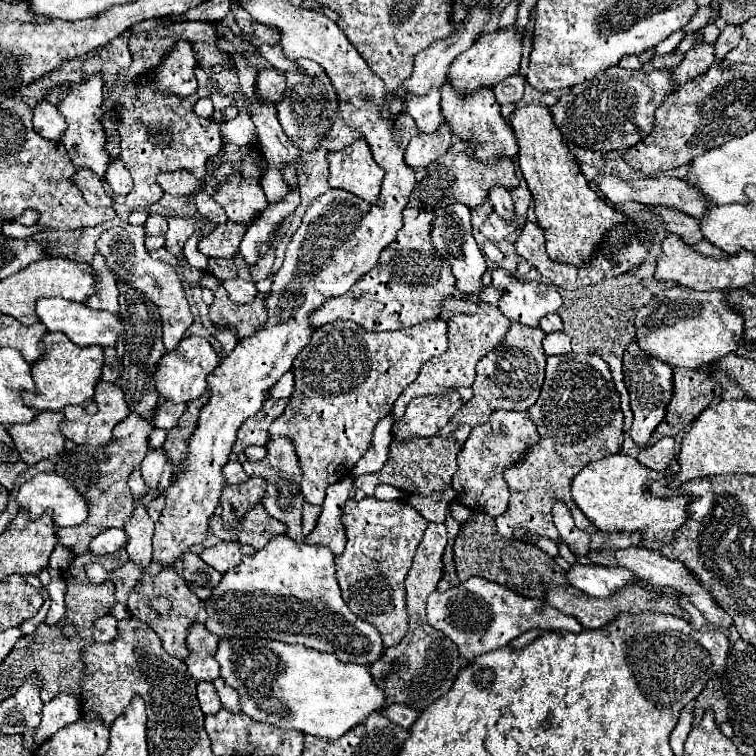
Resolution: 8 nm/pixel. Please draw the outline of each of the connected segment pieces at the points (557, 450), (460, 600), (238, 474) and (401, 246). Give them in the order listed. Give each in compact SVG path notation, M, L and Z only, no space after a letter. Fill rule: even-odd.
M568 352L568 354L560 354L560 356L548 356L546 358L546 380L540 390L540 398L526 412L540 434L540 442L532 450L528 450L528 454L524 454L524 458L520 462L514 462L512 466L508 466L504 470L504 480L510 490L510 502L508 502L508 510L494 518L498 534L502 538L514 538L514 534L518 530L524 530L526 534L536 534L540 538L558 540L560 534L552 521L552 500L554 498L560 498L566 504L570 504L570 512L572 512L578 528L596 532L598 528L594 524L590 524L590 520L580 512L580 508L572 500L568 484L592 460L604 458L610 454L618 454L622 450L622 442L624 442L622 410L620 410L620 398L614 388L608 364L600 356L594 356L594 354Z
M468 578L460 586L446 592L432 592L426 602L426 618L432 628L440 630L458 646L458 654L464 660L472 660L474 656L480 656L484 652L504 648L514 638L532 628L568 632L584 630L574 616L560 614L558 610L536 598L524 598L496 582L488 582L486 578Z
M236 460L236 462L228 462L228 464L224 466L222 474L224 474L224 478L226 478L228 484L238 484L238 482L242 482L242 480L248 480L248 474L242 470L242 466L240 466L238 460Z
M410 202L404 210L404 226L398 230L398 238L382 250L380 262L352 286L344 296L330 298L312 312L312 324L318 328L334 320L354 320L366 330L402 330L416 326L424 320L436 320L442 302L454 294L454 276L448 260L440 258L430 242L432 214L416 210L416 202Z

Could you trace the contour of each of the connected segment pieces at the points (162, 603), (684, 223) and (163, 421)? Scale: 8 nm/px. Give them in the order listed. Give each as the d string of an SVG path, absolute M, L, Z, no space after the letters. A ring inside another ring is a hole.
M156 596L156 598L152 598L152 602L150 602L150 606L152 606L160 616L166 616L166 614L170 612L170 604L172 604L172 602L168 602L168 596Z
M666 206L656 208L656 212L662 216L666 228L674 234L680 234L686 244L696 244L696 242L704 240L698 218L692 218L688 214L680 214L678 210L668 210Z
M170 400L160 402L156 408L156 414L154 414L154 426L170 430L172 426L176 426L176 422L184 410L186 410L186 404L176 404Z

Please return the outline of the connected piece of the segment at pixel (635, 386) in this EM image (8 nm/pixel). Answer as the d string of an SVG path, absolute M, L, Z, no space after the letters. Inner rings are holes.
M632 340L626 346L622 360L624 360L624 382L626 382L626 388L630 394L630 408L634 412L630 436L638 446L646 448L654 428L662 422L664 412L666 412L666 404L670 402L670 396L672 396L672 368L666 362L660 362L658 358L644 354L636 346L636 340Z

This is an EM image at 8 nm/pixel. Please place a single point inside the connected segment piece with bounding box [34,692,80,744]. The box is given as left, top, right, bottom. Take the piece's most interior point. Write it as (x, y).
(65, 708)

